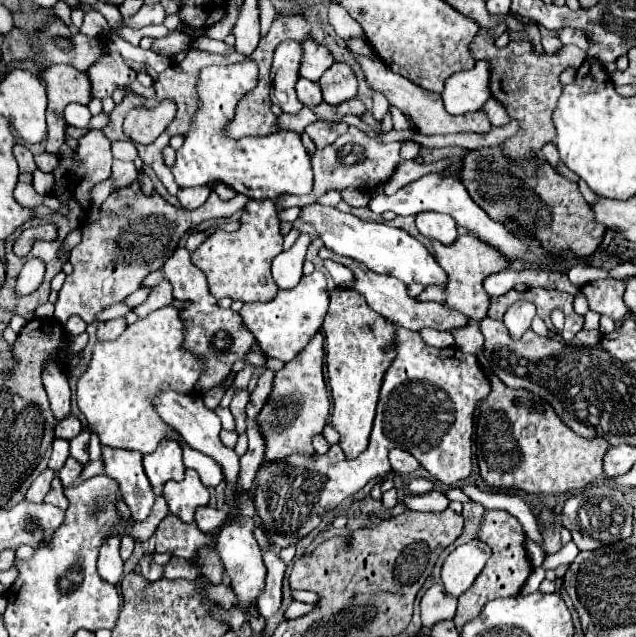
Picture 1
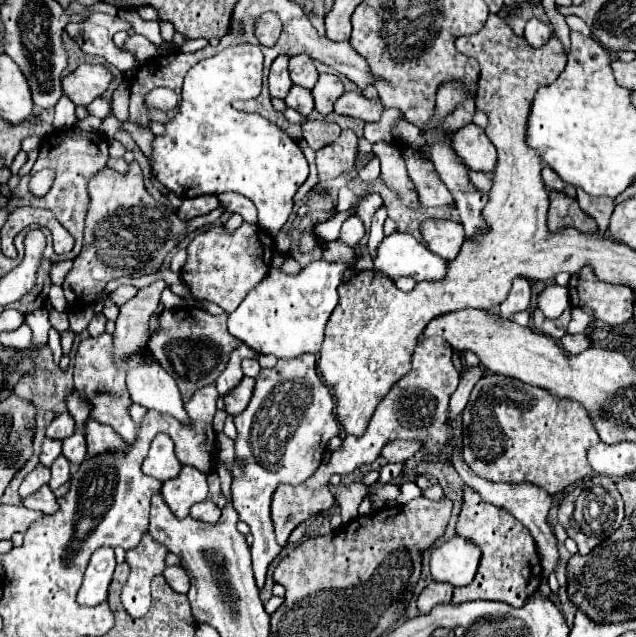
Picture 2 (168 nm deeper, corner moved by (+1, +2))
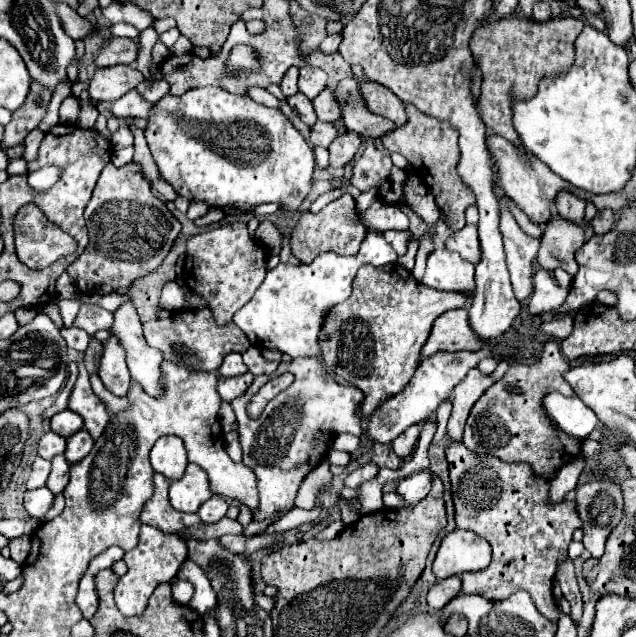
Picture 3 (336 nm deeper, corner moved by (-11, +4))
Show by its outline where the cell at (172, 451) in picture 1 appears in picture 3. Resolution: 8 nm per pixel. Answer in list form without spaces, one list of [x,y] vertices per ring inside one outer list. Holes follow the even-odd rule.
[[[162,436],[150,450],[150,464],[154,472],[164,474],[170,482],[178,480],[188,464],[184,442],[178,436]]]

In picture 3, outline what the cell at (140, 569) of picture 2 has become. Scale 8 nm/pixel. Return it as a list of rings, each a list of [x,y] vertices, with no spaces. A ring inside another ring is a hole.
[[[142,526],[136,548],[132,548],[130,552],[124,554],[128,572],[124,576],[120,576],[118,584],[114,586],[114,602],[116,602],[118,610],[124,616],[138,616],[146,608],[148,598],[152,596],[154,588],[162,582],[170,582],[176,576],[178,568],[186,560],[186,554],[188,554],[188,548],[186,548],[184,534],[180,534],[180,532],[164,534],[162,530],[158,530],[154,526]]]

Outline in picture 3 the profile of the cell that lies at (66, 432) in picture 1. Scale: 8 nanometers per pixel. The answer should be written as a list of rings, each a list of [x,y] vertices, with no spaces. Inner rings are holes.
[[[62,410],[62,412],[58,412],[58,414],[54,414],[50,418],[50,430],[60,434],[60,436],[64,436],[64,438],[68,438],[74,432],[78,432],[80,428],[82,428],[82,420],[72,410]]]

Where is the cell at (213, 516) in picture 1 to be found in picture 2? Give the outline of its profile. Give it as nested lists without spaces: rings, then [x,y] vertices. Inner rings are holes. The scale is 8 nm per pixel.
[[[204,500],[204,502],[194,504],[194,506],[190,508],[190,516],[196,518],[196,520],[214,524],[216,520],[220,520],[220,508],[218,508],[212,500]]]

